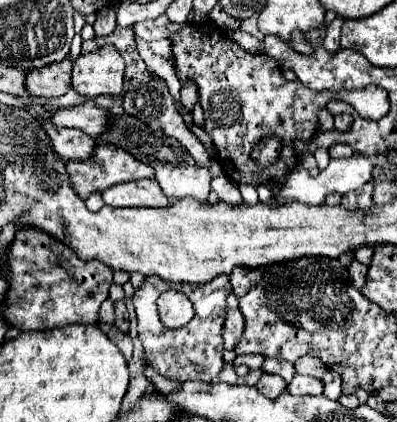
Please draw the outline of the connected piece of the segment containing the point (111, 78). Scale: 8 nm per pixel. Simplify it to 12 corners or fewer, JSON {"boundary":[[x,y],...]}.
{"boundary":[[113,45],[73,61],[85,97],[119,95],[125,63]]}

